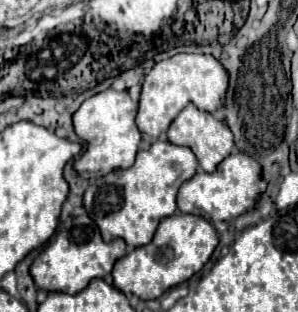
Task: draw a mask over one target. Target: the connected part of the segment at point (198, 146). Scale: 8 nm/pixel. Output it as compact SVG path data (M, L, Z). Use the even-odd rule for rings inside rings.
M185 107L177 117L175 121L171 123L169 131L165 133L167 141L169 143L175 143L175 145L181 145L181 147L189 147L201 169L207 171L207 173L213 173L217 169L217 165L231 153L233 149L233 133L229 131L229 127L223 123L223 121L217 121L211 113L205 113L205 111L199 111L197 107Z

